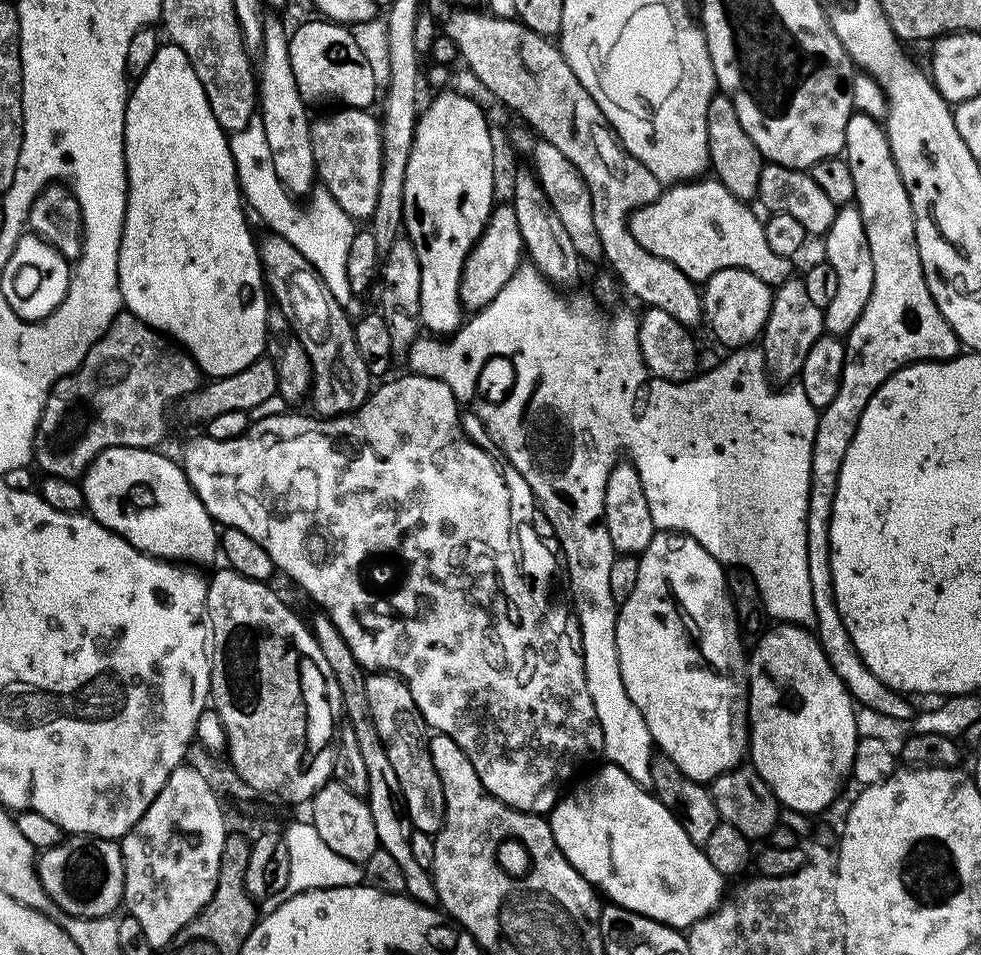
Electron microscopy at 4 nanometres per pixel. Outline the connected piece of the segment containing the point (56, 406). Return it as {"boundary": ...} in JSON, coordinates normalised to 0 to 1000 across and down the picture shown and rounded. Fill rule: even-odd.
{"boundary":[[[123,325],[100,358],[92,362],[84,380],[53,406],[37,450],[36,485],[41,485],[42,495],[77,503],[109,469],[158,470],[171,452],[171,426],[199,410],[205,402],[206,391],[195,371],[136,327]]]}

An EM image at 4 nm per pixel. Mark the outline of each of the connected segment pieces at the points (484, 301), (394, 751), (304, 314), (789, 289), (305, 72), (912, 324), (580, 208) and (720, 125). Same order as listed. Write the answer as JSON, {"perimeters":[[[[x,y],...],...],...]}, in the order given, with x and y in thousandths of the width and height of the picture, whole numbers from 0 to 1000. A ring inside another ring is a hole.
{"perimeters":[[[[507,213],[502,220],[502,227],[497,230],[493,243],[487,249],[487,253],[481,260],[475,274],[471,291],[469,292],[469,316],[474,324],[478,323],[478,328],[484,329],[489,324],[494,323],[524,291],[524,287],[529,283],[530,277],[535,275],[536,263],[532,242],[528,237],[528,225],[525,223],[523,215]]],[[[380,704],[372,716],[375,748],[391,779],[393,793],[405,808],[411,847],[425,872],[443,873],[453,865],[453,828],[436,783],[438,763],[432,749],[422,735],[422,727],[418,727],[415,712],[399,704]]],[[[272,246],[263,251],[269,295],[316,375],[319,397],[316,420],[322,426],[321,435],[326,438],[356,435],[375,420],[381,406],[381,395],[373,387],[373,379],[369,379],[365,368],[360,332],[355,332],[356,324],[336,308],[325,283],[293,249]]],[[[808,287],[801,295],[790,298],[785,333],[781,333],[777,353],[780,383],[786,397],[791,400],[810,399],[815,393],[818,382],[822,380],[822,371],[826,371],[830,358],[834,358],[834,354],[839,351],[841,351],[840,325],[827,314],[819,292]]],[[[321,19],[306,25],[296,34],[296,67],[300,69],[300,82],[311,106],[344,105],[341,108],[357,113],[378,114],[382,103],[381,76],[377,65],[366,51],[360,35],[350,24]]],[[[870,116],[866,128],[862,128],[859,162],[866,174],[866,182],[871,182],[871,214],[879,224],[883,253],[887,253],[887,266],[891,270],[891,304],[887,304],[887,316],[883,316],[879,333],[875,333],[871,346],[866,346],[862,354],[858,404],[854,404],[850,421],[838,428],[832,441],[822,542],[822,593],[826,593],[826,622],[830,626],[830,662],[846,697],[850,697],[874,738],[882,737],[909,754],[926,756],[931,753],[932,742],[918,726],[904,720],[883,698],[854,643],[846,597],[846,542],[858,480],[875,450],[879,429],[883,429],[883,421],[887,421],[895,404],[926,381],[936,381],[939,377],[971,377],[980,372],[981,361],[968,337],[960,333],[960,325],[956,325],[946,303],[934,257],[934,234],[926,200],[909,168],[902,131],[893,125],[892,120]]],[[[547,146],[545,150],[542,157],[542,176],[557,207],[560,208],[561,216],[564,217],[565,223],[568,224],[580,246],[582,263],[591,270],[596,268],[599,272],[612,272],[616,267],[616,260],[612,257],[610,241],[606,237],[603,204],[593,182],[589,182],[585,170],[581,170],[581,165],[577,165],[577,161],[573,161],[573,157],[569,157],[569,153],[552,146]]],[[[737,98],[727,101],[720,115],[720,132],[722,133],[722,170],[729,187],[734,188],[740,199],[751,205],[753,209],[767,212],[775,204],[773,191],[777,186],[777,178],[781,171],[779,163],[769,153],[765,140],[756,136],[752,128],[752,115],[748,107]]]]}

